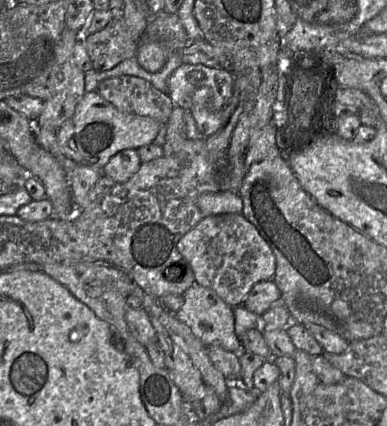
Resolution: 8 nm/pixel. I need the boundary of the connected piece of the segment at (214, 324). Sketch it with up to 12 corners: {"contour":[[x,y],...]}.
{"contour":[[197,283],[175,313],[206,346],[240,352],[233,307]]}

